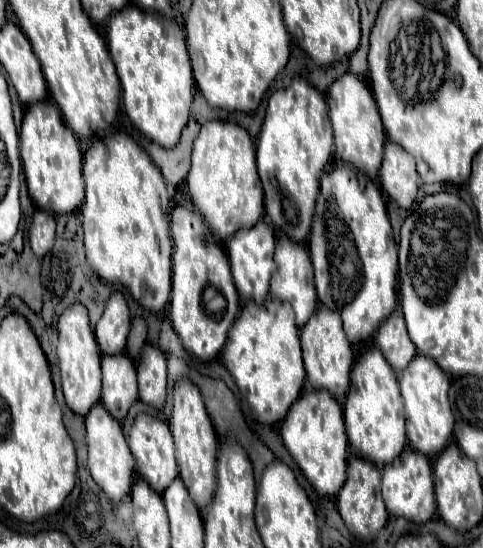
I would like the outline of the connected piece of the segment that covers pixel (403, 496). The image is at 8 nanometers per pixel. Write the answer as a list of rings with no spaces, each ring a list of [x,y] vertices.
[[[405,447],[403,453],[383,469],[383,501],[387,511],[395,517],[405,517],[415,523],[425,523],[435,513],[435,491],[431,481],[431,463],[423,453]]]

